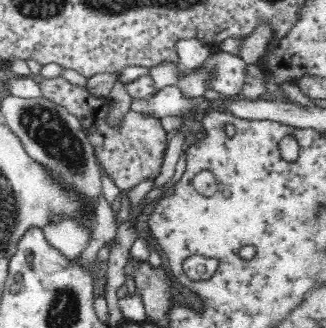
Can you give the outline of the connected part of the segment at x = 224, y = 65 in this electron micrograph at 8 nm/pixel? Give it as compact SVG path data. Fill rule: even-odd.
M219 52L207 55L204 62L207 68L215 68L215 75L209 81L209 89L224 96L237 97L244 78L244 67L247 65L240 56Z

